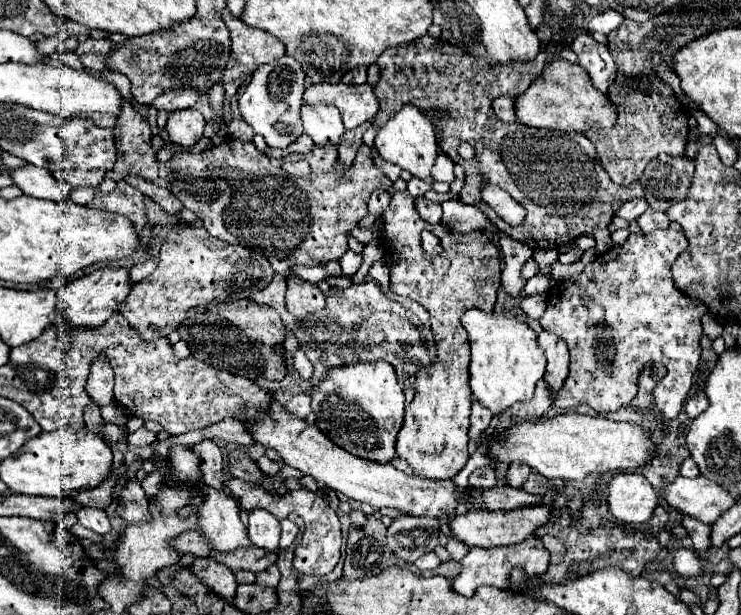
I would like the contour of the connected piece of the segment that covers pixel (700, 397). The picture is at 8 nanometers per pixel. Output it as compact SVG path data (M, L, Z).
M696 392L696 394L692 394L688 400L686 400L686 414L688 414L688 418L696 418L696 416L700 416L704 410L708 408L708 400L706 400L706 394L704 392Z

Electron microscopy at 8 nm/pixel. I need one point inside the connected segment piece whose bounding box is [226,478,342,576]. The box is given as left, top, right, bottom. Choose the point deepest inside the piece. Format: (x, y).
(318, 553)

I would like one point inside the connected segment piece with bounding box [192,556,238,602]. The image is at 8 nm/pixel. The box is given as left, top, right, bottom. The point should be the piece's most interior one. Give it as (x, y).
(219, 578)

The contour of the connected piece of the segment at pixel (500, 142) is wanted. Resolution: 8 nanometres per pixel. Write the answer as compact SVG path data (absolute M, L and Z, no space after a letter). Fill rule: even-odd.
M422 36L418 40L412 40L406 46L400 48L388 48L382 52L382 56L376 60L376 64L382 70L380 82L374 86L376 98L380 102L380 112L376 114L376 124L384 126L404 104L414 104L426 114L430 108L444 108L450 116L450 120L440 124L440 146L450 156L454 162L458 162L466 170L466 184L462 192L458 194L464 204L474 204L478 206L502 232L512 236L514 240L530 246L532 250L536 248L558 248L574 242L578 236L588 234L596 240L598 252L610 250L614 244L610 240L608 224L612 222L616 210L620 208L622 202L630 200L632 196L642 196L642 186L640 182L634 182L630 186L618 186L610 180L608 172L604 170L598 152L594 144L580 132L558 132L558 130L538 130L538 128L524 128L522 124L504 124L492 114L492 98L496 96L516 97L530 82L534 76L540 74L540 66L534 62L508 62L508 64L488 64L482 58L470 56L466 50L446 44L442 40L434 40L430 36ZM460 142L470 142L476 148L476 156L472 160L458 160L458 144ZM484 182L496 184L502 190L506 190L518 204L524 206L526 210L526 220L518 226L510 226L504 222L500 216L494 214L494 210L482 202L482 186Z

